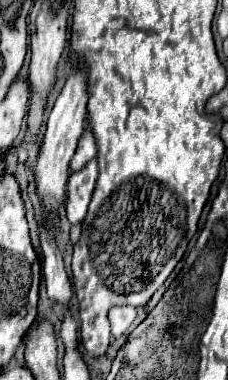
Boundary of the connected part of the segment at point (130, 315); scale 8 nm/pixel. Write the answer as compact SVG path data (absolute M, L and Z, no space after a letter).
M113 306L113 308L109 310L111 334L113 334L115 338L119 338L121 334L125 334L125 332L131 328L135 316L137 316L137 310L135 310L133 306Z

